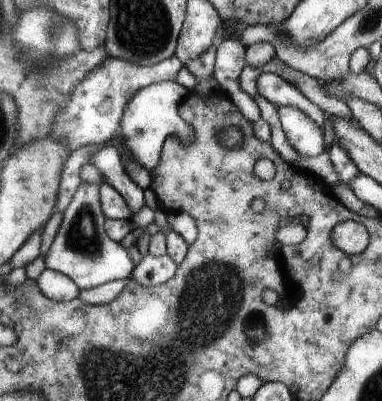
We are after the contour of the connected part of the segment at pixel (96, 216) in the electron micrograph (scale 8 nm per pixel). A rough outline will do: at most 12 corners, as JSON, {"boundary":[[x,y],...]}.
{"boundary":[[81,182],[44,259],[80,291],[136,267]]}

